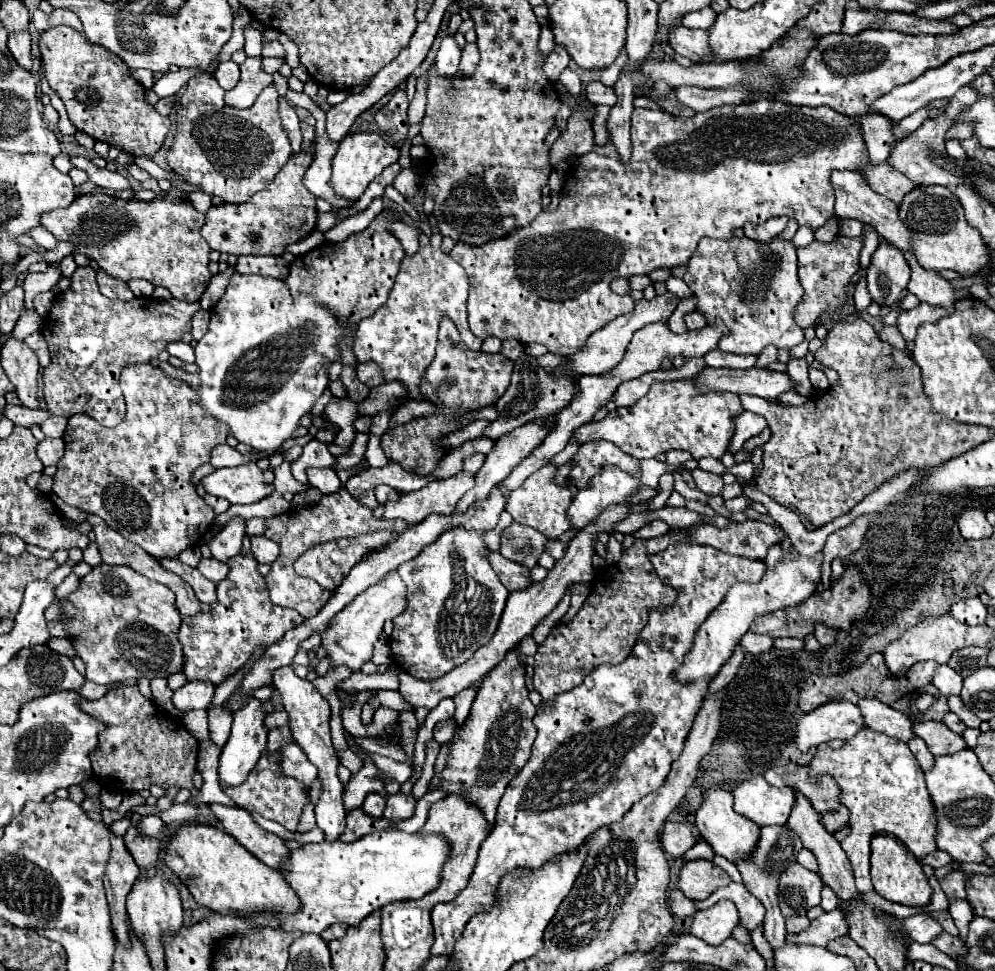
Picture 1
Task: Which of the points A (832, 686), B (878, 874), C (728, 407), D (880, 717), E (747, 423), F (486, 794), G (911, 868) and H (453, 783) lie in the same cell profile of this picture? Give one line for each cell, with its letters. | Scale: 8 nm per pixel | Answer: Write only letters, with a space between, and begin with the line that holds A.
A
B G
C
D
E
F H

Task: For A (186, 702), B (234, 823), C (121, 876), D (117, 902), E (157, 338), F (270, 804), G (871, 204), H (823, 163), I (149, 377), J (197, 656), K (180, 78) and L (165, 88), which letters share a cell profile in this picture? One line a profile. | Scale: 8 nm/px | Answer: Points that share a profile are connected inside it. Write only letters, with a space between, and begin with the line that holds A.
A
B
C D
E
F
G
H
I
J
K L

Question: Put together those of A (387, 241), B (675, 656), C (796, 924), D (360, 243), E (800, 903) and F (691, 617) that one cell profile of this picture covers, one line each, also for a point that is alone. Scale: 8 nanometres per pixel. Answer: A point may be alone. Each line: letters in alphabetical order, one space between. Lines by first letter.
A D
B F
C
E

